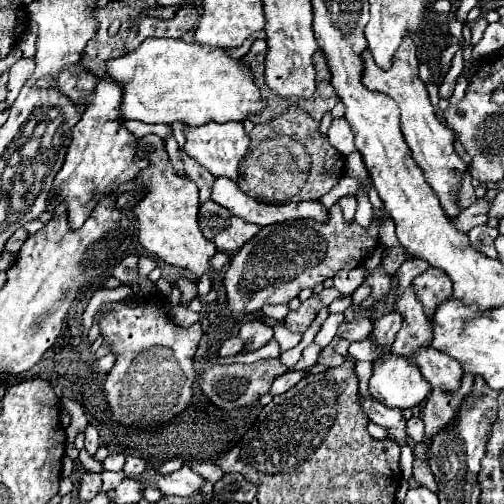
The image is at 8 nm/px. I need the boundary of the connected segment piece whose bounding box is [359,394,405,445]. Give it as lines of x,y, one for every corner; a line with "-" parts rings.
359,394
359,400
365,408
365,414
371,422
379,424
381,428
387,428
387,432
405,445
405,420
401,418
401,410
391,410
385,404
379,404
375,398
363,398

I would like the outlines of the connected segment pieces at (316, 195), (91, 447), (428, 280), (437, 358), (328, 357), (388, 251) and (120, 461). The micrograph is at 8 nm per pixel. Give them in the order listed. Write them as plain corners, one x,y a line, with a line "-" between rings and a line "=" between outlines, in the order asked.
289,106
281,114
277,114
267,124
255,124
255,128
249,132
251,144
247,154
243,156
243,162
239,166
239,188
249,194
251,198
265,202
265,204
287,204
291,202
303,188
305,188
305,200
319,200
325,196
343,176
345,172
345,156
339,154
329,142
327,136
319,132
319,122
311,118
309,112
305,112
299,106
=
87,426
87,430
85,430
85,450
91,456
95,456
97,448
99,448
99,434
97,434
97,430
93,426
=
429,268
427,272
419,274
413,280
413,286
415,286
419,302
425,308
425,314
429,316
433,314
433,308
437,306
437,302
443,302
453,296
451,278
445,272
441,272
439,268
=
423,346
409,358
417,364
423,378
429,380
433,388
441,388
445,392
455,392
459,388
463,368
453,358
447,358
447,354
439,354
439,350
431,346
=
335,338
327,348
323,348
323,352
321,352
321,356
319,356
319,364
325,364
325,366
329,366
329,368
335,368
335,366
341,366
341,364
343,364
343,356
337,356
337,354
333,352
337,340
339,340
339,338
=
391,246
391,248
385,248
383,252
383,258
381,258
381,266
383,266
383,272
387,276
393,276
395,270
407,260
407,252
403,250
403,246
=
111,454
105,462
103,462
103,468
105,470
113,470
113,472
119,472
125,464
125,456
123,454

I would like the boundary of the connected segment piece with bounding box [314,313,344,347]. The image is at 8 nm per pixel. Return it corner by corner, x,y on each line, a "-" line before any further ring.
342,313
329,314
326,321
323,323
321,330
314,339
314,342
323,347
327,346
337,333
339,324
343,321

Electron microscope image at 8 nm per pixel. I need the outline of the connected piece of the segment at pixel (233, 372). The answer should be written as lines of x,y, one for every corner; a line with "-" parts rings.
279,358
261,359
260,361
250,365
231,364
227,366
207,366
197,384
199,390
203,392
203,396
217,408
221,410
235,410
235,408
247,408
253,406
255,402
259,402
261,396
269,394
271,384
275,378
279,378
281,374
287,372
287,366
283,366
279,362

